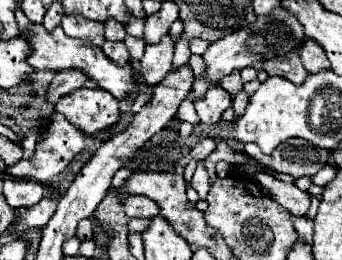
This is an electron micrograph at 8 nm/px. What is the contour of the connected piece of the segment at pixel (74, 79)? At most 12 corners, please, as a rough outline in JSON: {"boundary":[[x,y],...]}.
{"boundary":[[75,69],[55,73],[47,101],[57,105],[61,97],[83,87],[87,77]]}

